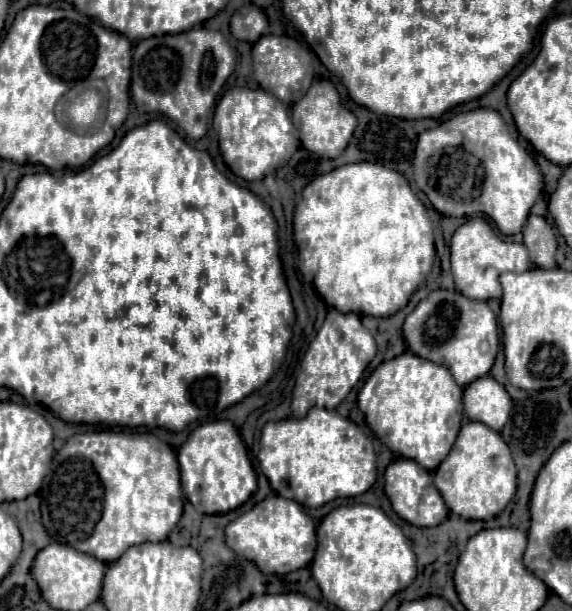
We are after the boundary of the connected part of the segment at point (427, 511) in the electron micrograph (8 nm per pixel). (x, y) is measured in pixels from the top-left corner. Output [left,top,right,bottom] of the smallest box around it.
[385,458,449,526]

